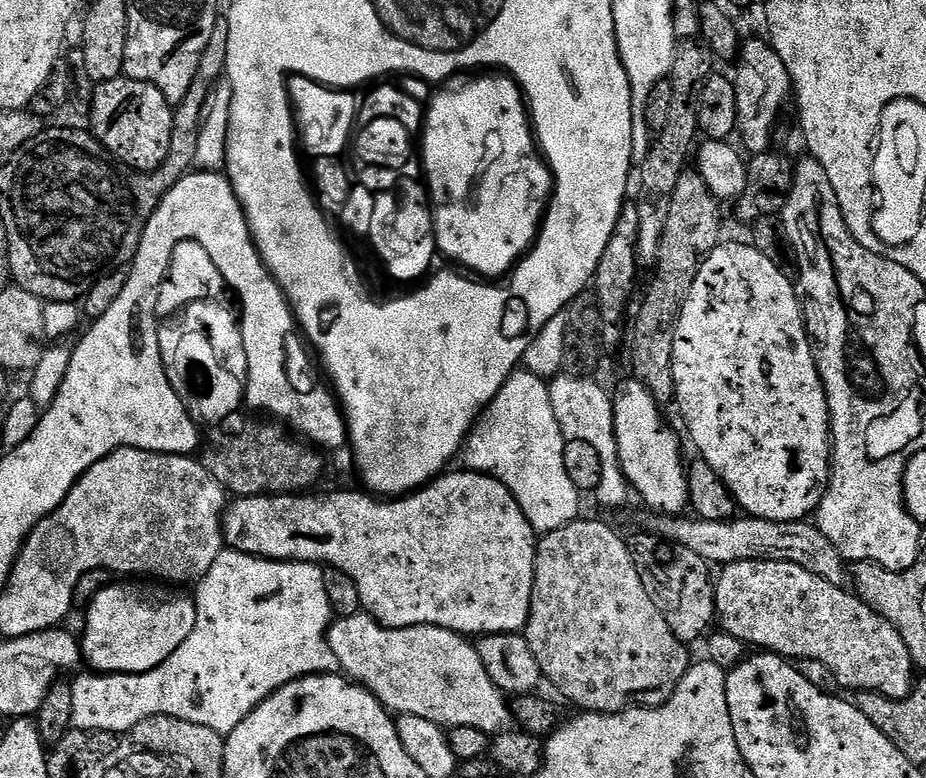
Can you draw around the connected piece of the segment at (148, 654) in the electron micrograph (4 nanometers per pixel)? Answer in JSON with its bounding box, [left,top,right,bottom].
[80,582,194,674]

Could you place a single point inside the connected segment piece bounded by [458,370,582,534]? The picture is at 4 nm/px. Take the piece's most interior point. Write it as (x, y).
(516, 439)

